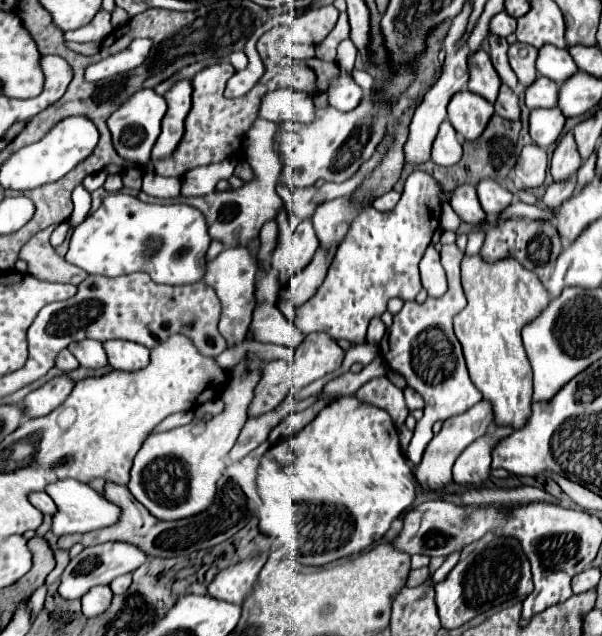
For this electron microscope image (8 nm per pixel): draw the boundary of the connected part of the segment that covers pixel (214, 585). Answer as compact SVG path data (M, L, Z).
M259 556L223 570L209 584L209 594L217 600L241 606L243 600L253 592L261 568L263 568L263 558Z

